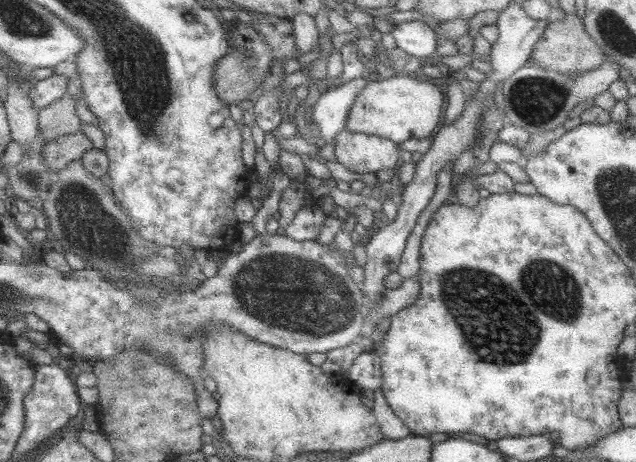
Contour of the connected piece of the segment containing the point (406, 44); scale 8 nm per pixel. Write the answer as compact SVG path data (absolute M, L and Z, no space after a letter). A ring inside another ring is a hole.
M407 21L393 25L388 33L392 38L392 45L401 54L409 54L418 58L422 63L434 61L435 58L435 33L433 26L425 22Z

